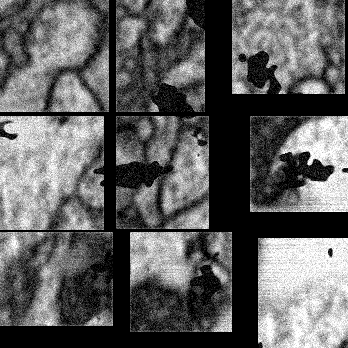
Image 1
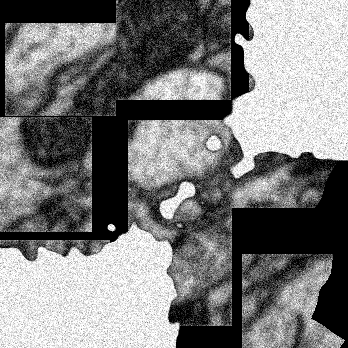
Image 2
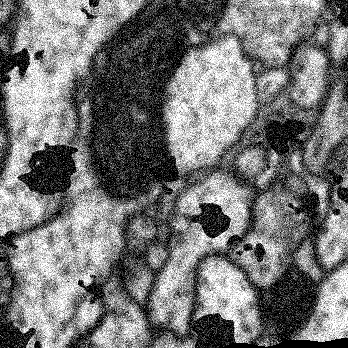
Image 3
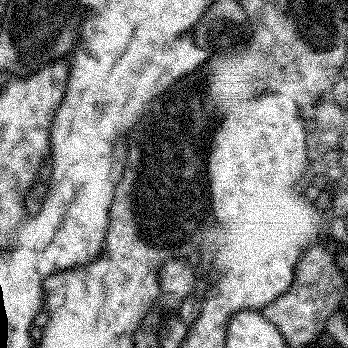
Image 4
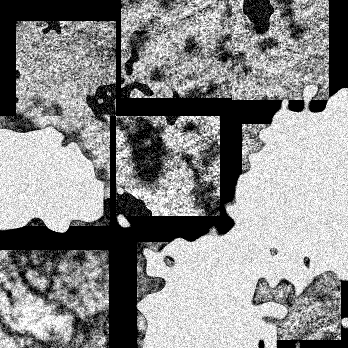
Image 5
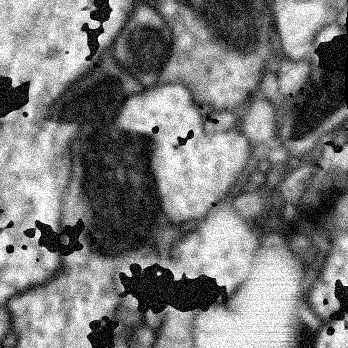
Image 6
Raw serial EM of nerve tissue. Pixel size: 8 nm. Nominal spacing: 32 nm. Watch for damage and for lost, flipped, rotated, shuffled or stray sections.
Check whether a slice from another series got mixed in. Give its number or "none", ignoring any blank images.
5

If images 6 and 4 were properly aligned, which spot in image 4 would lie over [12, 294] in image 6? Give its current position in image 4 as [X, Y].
[52, 274]

